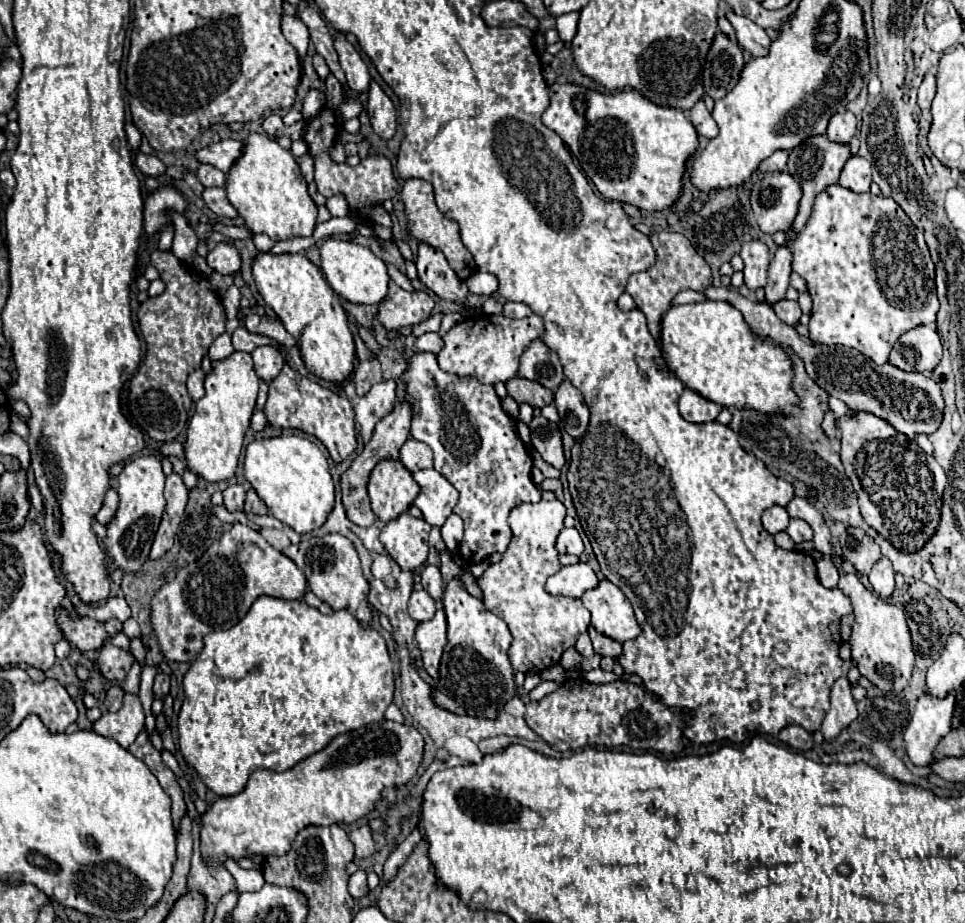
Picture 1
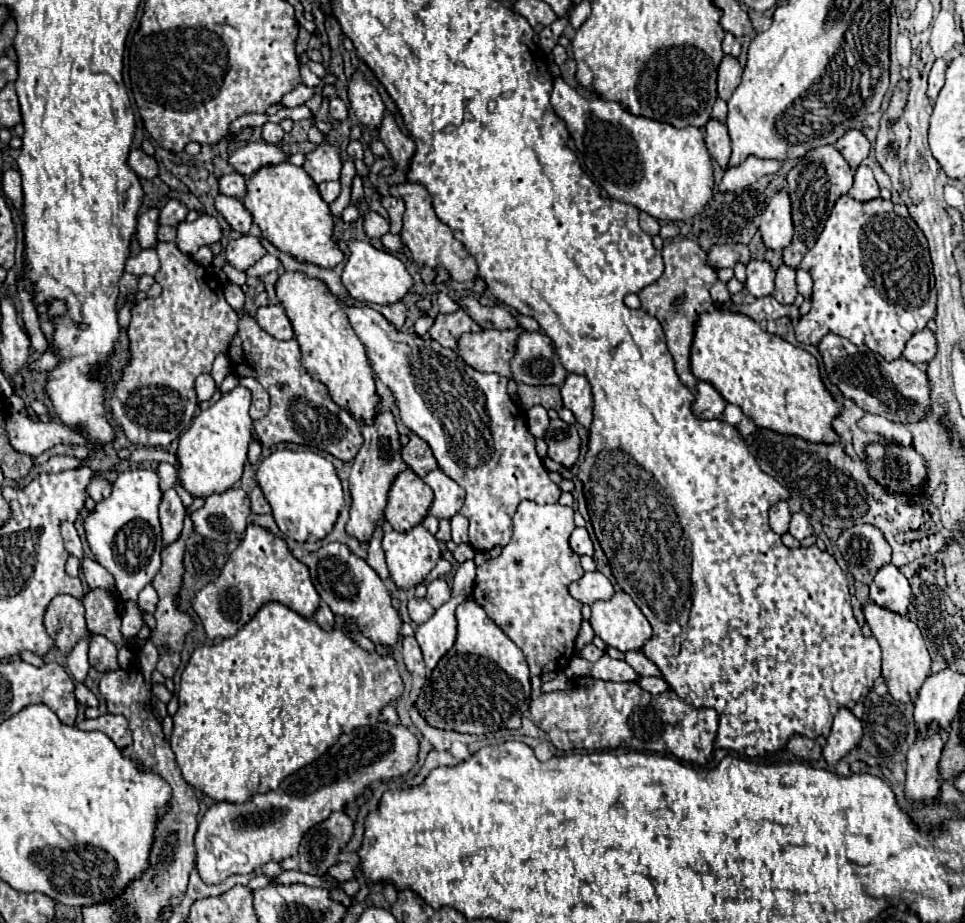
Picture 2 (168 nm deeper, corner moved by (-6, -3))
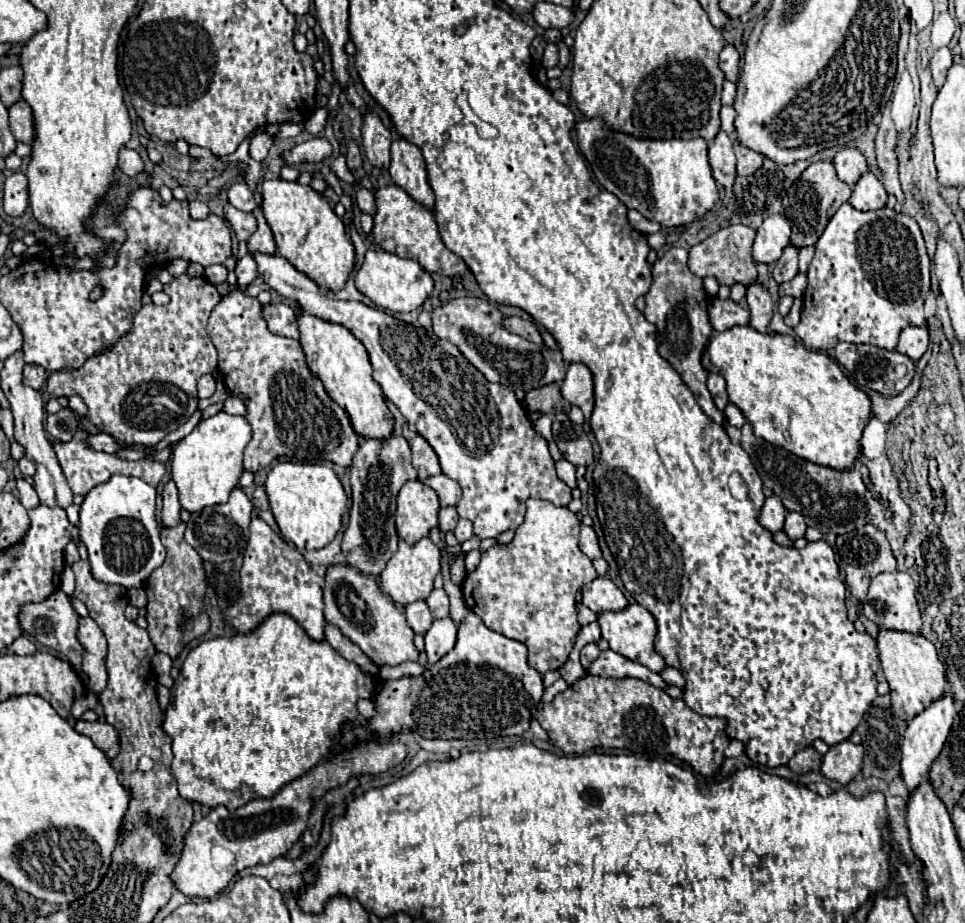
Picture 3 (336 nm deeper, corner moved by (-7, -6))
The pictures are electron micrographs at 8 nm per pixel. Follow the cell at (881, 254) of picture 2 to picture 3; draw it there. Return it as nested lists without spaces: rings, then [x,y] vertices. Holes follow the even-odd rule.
[[[843,203],[827,223],[823,235],[817,241],[815,257],[807,271],[807,289],[803,293],[801,321],[795,327],[795,335],[809,349],[827,351],[841,341],[871,343],[893,351],[897,347],[899,333],[909,325],[925,325],[923,301],[931,287],[929,279],[929,255],[919,225],[889,207],[877,211],[857,211],[849,203]]]

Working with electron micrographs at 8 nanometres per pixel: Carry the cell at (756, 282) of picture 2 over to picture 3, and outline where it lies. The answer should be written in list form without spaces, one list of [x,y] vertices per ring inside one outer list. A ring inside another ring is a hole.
[[[753,283],[747,291],[747,305],[749,305],[749,325],[759,333],[767,333],[769,321],[775,311],[775,303],[769,291],[763,285]]]

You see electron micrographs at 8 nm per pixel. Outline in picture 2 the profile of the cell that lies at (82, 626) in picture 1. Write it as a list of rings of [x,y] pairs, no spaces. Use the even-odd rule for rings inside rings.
[[[60,594],[50,602],[46,610],[44,624],[62,654],[66,654],[88,632],[82,608],[84,606],[80,600]]]

